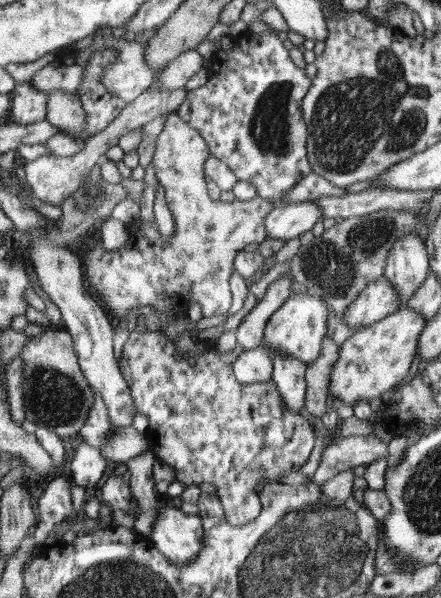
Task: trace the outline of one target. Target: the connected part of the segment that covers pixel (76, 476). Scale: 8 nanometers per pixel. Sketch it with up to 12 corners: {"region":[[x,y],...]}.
{"region":[[89,444],[76,450],[68,471],[88,492],[101,485],[107,462]]}

